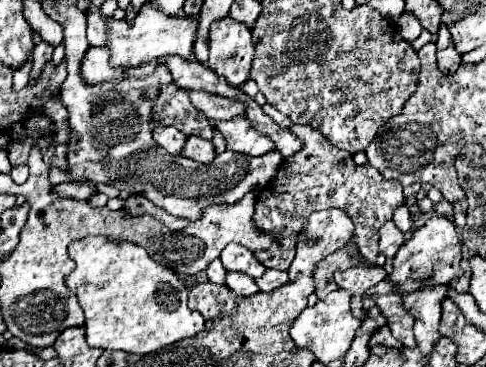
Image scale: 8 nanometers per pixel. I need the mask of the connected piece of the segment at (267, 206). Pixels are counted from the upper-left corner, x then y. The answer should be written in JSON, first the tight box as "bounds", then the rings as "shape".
{"bounds":[255,124,405,270],"shape":[[[295,124],[293,134],[303,140],[305,148],[291,158],[283,160],[283,168],[275,174],[271,184],[259,188],[255,204],[255,226],[259,232],[273,232],[279,236],[265,252],[255,252],[263,266],[287,270],[295,258],[297,245],[295,236],[303,222],[315,210],[341,208],[355,224],[355,246],[367,264],[375,264],[379,254],[379,228],[393,218],[395,208],[405,204],[403,186],[395,180],[385,180],[371,164],[357,166],[349,152],[335,148],[319,130],[311,126]]]}

